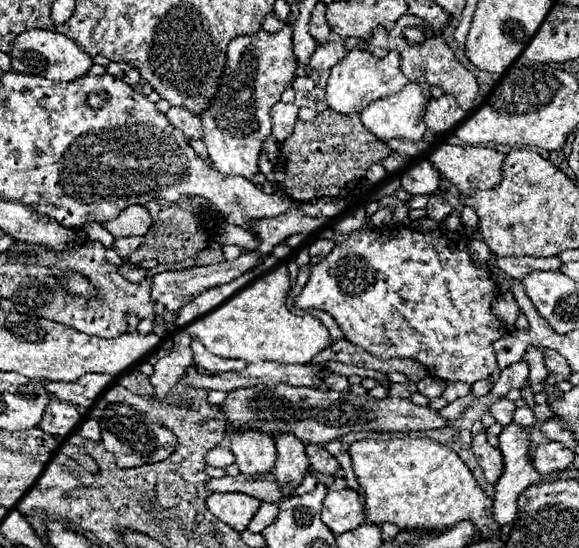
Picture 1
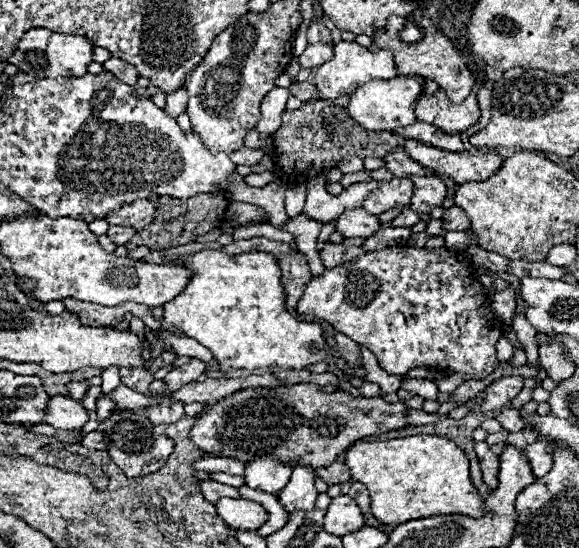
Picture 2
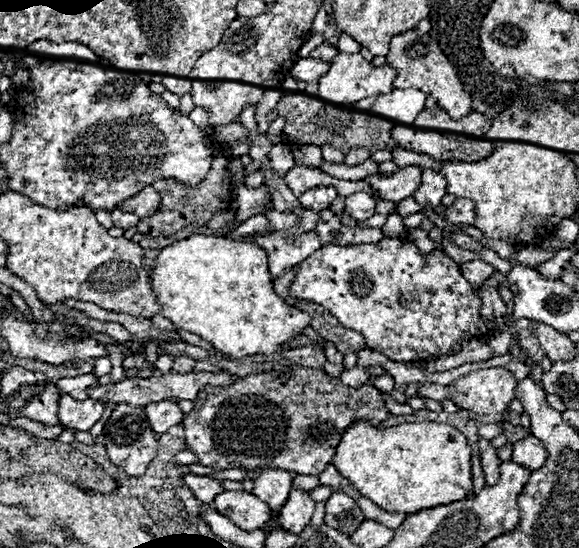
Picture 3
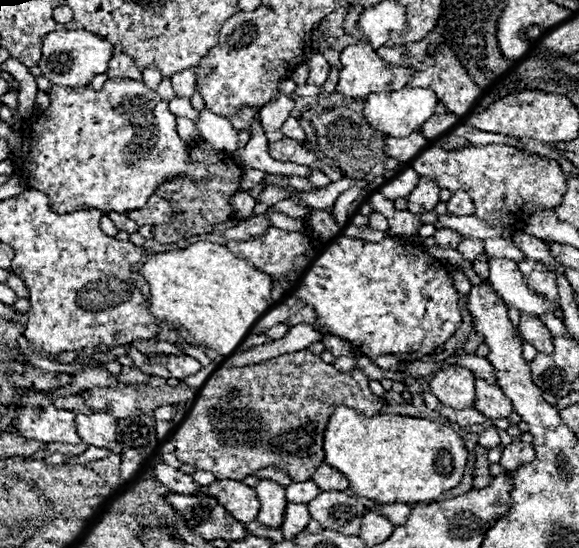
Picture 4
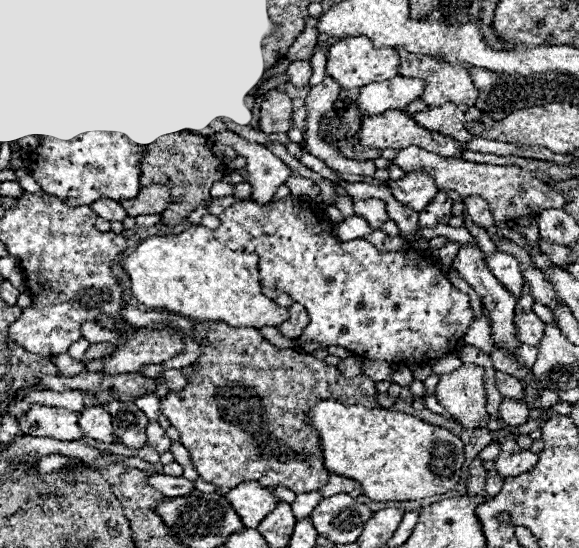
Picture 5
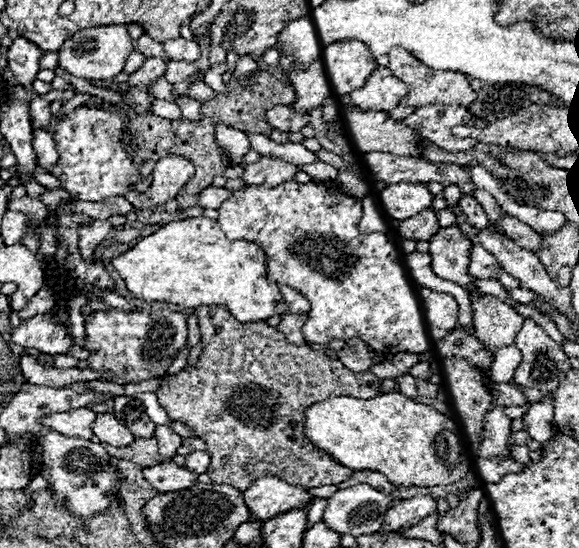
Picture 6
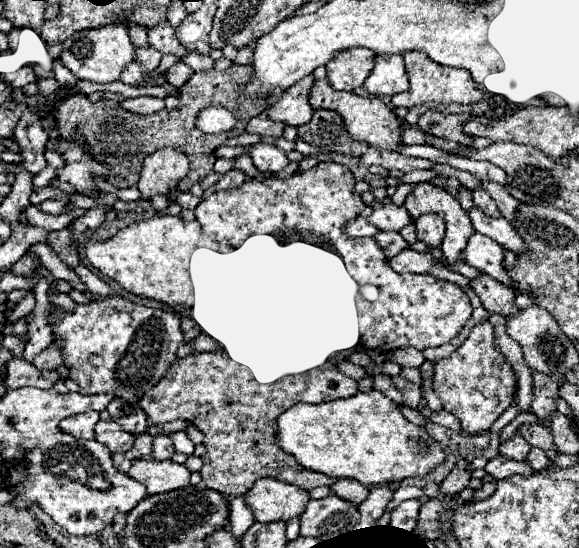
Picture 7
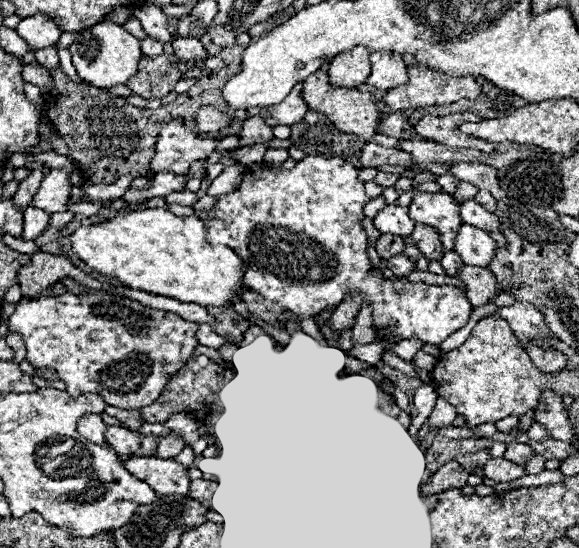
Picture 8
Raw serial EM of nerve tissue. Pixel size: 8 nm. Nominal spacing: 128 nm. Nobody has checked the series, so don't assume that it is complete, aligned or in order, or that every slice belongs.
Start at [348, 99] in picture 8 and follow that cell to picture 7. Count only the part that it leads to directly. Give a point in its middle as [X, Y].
[368, 119]

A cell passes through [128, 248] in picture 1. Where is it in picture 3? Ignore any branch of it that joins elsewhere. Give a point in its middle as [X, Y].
[122, 221]

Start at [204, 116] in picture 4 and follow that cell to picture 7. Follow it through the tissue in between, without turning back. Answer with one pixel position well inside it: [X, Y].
[234, 179]

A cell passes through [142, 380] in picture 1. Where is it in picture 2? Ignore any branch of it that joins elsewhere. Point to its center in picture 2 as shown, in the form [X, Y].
[134, 378]

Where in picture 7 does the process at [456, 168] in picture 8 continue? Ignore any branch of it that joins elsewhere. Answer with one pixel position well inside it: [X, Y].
[508, 206]

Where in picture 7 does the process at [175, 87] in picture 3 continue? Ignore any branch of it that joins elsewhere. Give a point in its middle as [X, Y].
[163, 38]

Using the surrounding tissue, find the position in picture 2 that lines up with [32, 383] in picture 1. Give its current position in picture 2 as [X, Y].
[24, 374]

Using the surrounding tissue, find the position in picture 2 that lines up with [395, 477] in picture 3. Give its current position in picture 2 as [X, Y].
[395, 480]

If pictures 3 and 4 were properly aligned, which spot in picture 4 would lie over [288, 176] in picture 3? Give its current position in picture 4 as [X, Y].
[296, 194]

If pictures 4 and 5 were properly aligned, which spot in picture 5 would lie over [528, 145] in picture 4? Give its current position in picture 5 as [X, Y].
[538, 155]

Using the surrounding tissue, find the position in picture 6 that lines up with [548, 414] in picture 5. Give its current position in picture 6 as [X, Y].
[536, 418]

